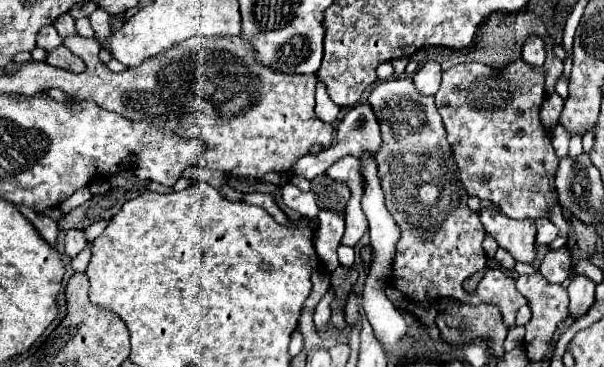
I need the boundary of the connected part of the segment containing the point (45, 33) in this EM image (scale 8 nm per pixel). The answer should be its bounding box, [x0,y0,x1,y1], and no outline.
[37,25,63,51]

